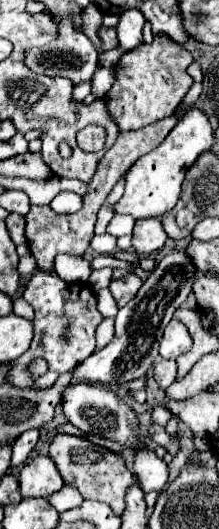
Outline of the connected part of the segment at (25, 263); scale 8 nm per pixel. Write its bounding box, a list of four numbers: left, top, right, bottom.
[17,253,37,275]

